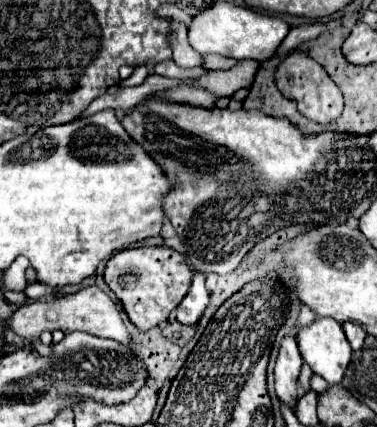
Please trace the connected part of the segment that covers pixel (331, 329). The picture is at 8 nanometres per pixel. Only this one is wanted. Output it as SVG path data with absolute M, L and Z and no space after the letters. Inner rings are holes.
M316 318L310 328L298 332L298 348L312 372L326 382L336 384L344 378L352 358L352 348L336 320Z

